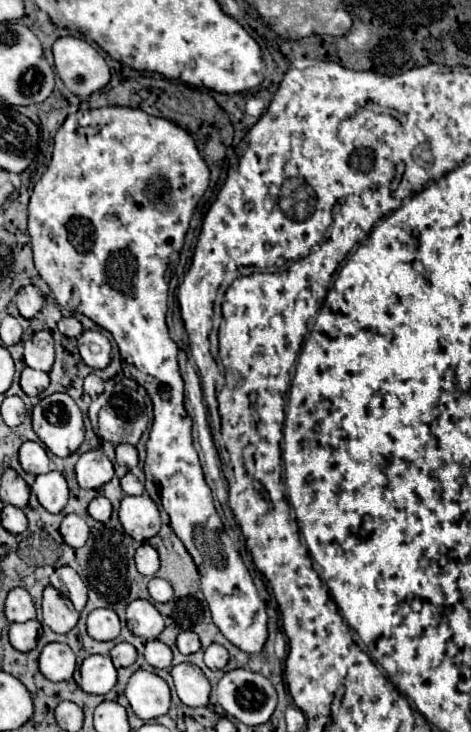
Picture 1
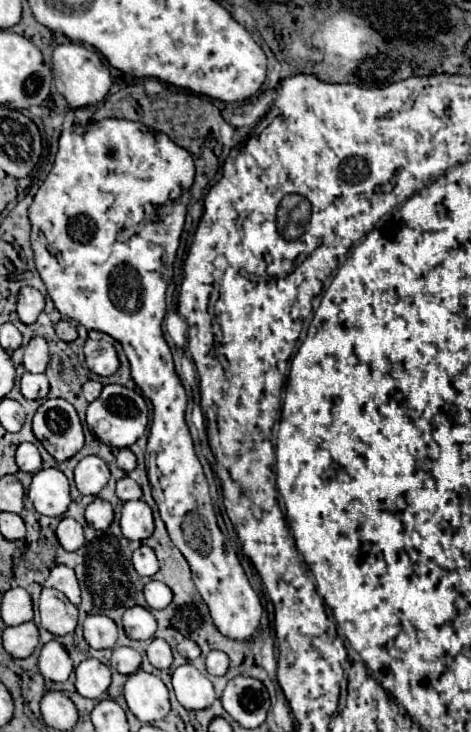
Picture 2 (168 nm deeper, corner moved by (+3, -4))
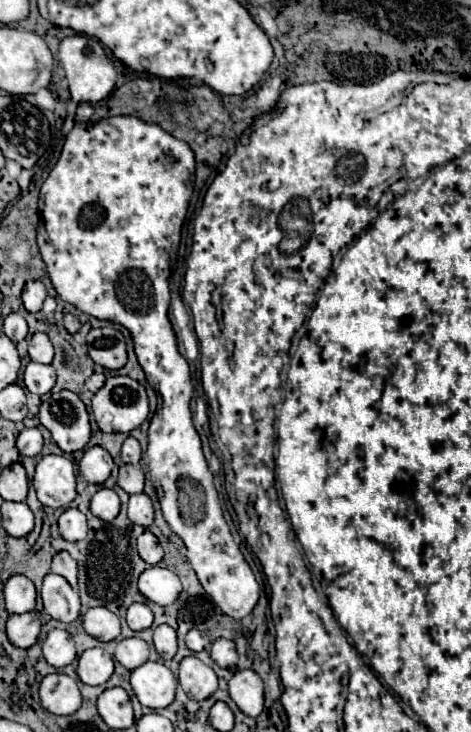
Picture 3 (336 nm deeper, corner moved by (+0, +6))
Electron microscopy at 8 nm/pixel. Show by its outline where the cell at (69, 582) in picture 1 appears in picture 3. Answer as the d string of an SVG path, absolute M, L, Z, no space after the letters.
M69 552L55 554L53 564L51 564L51 572L63 576L71 584L71 588L77 588L77 562L69 556Z

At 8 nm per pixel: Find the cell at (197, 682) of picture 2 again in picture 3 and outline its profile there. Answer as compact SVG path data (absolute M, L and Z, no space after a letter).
M187 656L179 664L179 684L191 700L205 700L217 690L217 676L197 656Z

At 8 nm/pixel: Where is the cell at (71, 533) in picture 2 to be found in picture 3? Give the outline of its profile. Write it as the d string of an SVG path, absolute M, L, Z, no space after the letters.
M67 508L59 518L59 534L69 540L77 542L87 536L87 518L75 508Z

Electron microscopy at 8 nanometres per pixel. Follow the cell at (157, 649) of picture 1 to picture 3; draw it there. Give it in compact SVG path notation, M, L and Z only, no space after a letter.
M167 624L157 626L155 636L153 636L153 644L163 660L171 660L177 652L177 636L175 636L173 628L169 628Z

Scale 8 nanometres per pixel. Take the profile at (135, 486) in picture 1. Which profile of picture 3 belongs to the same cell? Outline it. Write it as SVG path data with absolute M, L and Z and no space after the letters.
M121 464L119 468L119 486L127 492L127 494L139 494L143 492L143 470L139 466L133 464Z

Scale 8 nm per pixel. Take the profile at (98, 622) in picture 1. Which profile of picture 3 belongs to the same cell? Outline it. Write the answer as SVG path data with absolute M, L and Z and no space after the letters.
M89 608L83 616L83 628L89 636L101 642L115 640L121 634L119 618L113 616L113 612L109 612L107 608Z

